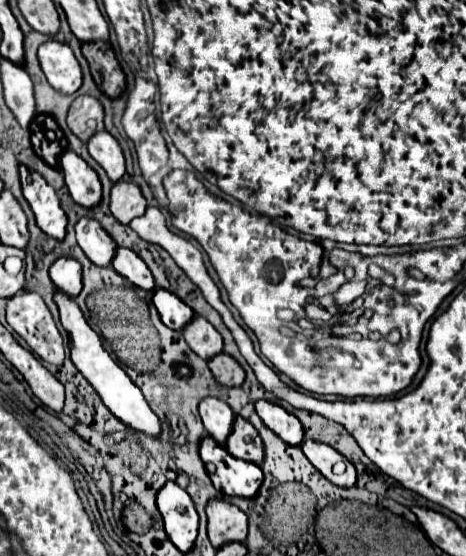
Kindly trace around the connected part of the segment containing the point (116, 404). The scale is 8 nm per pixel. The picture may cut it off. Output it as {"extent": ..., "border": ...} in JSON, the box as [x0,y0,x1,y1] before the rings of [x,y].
{"extent":[55,292,161,438],"border":[[[55,292],[55,304],[59,308],[61,314],[61,324],[69,334],[69,348],[71,348],[71,360],[75,364],[75,368],[85,376],[85,380],[95,388],[95,392],[101,396],[103,404],[107,406],[107,410],[119,418],[127,428],[131,430],[139,430],[151,438],[159,438],[161,436],[161,420],[157,418],[157,414],[151,410],[151,406],[147,404],[141,388],[125,374],[125,370],[109,356],[109,352],[103,348],[103,342],[99,338],[99,334],[89,326],[89,322],[85,320],[83,312],[79,310],[77,302],[67,298],[65,294],[57,294]]]}

